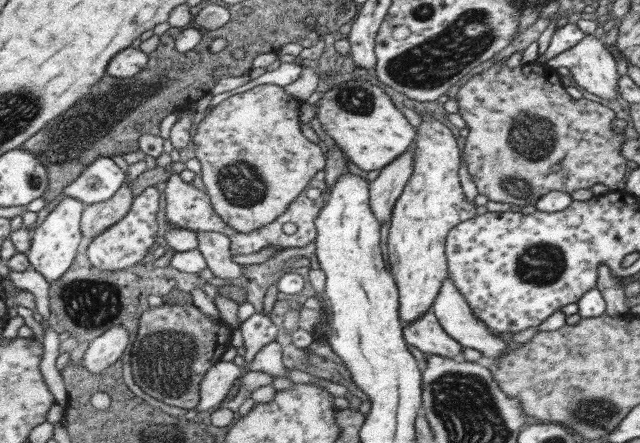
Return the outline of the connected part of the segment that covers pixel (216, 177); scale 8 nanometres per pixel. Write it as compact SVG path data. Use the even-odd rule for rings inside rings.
M263 83L262 85L256 85L244 92L230 95L228 98L215 105L210 112L203 117L201 122L197 124L195 134L191 137L191 141L193 142L195 158L201 165L200 179L202 180L202 185L204 185L204 191L208 196L212 209L216 212L216 215L232 229L240 233L248 233L249 231L253 231L253 229L258 229L259 227L264 227L272 223L274 219L282 215L282 213L286 211L286 208L293 203L296 196L307 186L310 179L312 179L312 176L325 166L326 155L323 145L311 143L306 140L300 132L298 124L299 106L298 99L286 94L286 92L282 90L282 87L272 85L271 83Z

